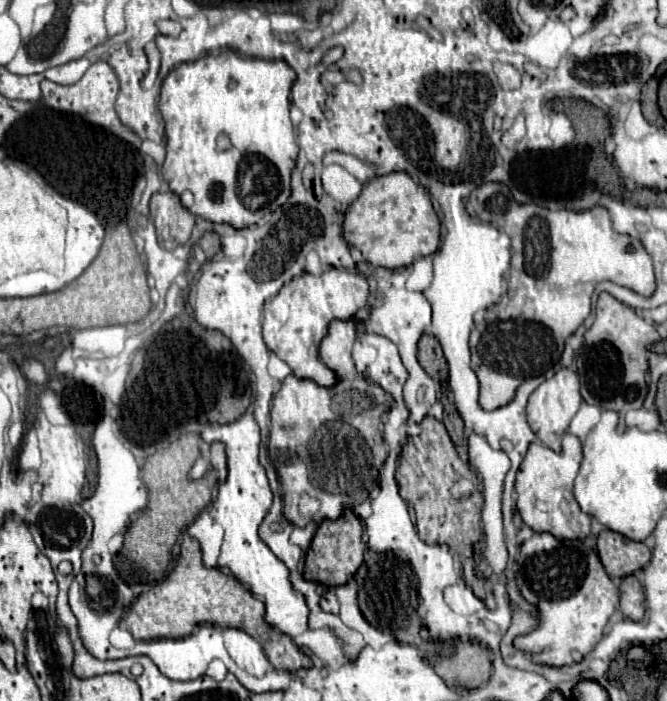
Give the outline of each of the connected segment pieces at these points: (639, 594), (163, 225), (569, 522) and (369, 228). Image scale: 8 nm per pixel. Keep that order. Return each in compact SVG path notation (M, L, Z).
M626 576L620 584L620 610L630 620L644 618L644 590L636 576Z
M158 192L150 200L150 216L156 224L158 240L164 248L172 250L190 240L194 230L194 214L190 214L174 192Z
M564 434L560 454L552 452L540 442L530 444L516 476L516 508L522 516L522 522L534 532L550 532L558 540L586 540L590 536L590 516L580 510L572 494L572 482L578 474L580 462L570 452L576 450L580 450L580 440L570 434Z
M392 172L372 178L358 200L348 206L344 216L344 238L348 244L356 246L372 266L402 268L438 250L440 220L428 190L416 184L406 172Z

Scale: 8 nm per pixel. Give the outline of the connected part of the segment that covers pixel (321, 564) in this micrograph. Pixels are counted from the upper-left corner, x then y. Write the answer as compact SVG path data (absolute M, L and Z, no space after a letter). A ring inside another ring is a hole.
M346 508L342 512L342 516L338 520L324 520L314 538L312 544L306 552L306 564L304 564L304 578L324 584L324 586L342 586L348 580L352 580L352 576L356 574L356 570L362 564L362 554L366 550L366 542L362 538L364 528L358 520L358 516Z

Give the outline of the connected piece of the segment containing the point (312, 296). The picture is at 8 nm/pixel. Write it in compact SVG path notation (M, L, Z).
M332 268L322 276L304 274L294 278L288 288L282 288L278 296L264 306L264 342L266 346L282 358L292 372L302 380L312 380L318 386L338 384L336 372L332 372L318 356L320 342L328 332L332 320L350 320L360 308L368 308L370 286L364 276Z

